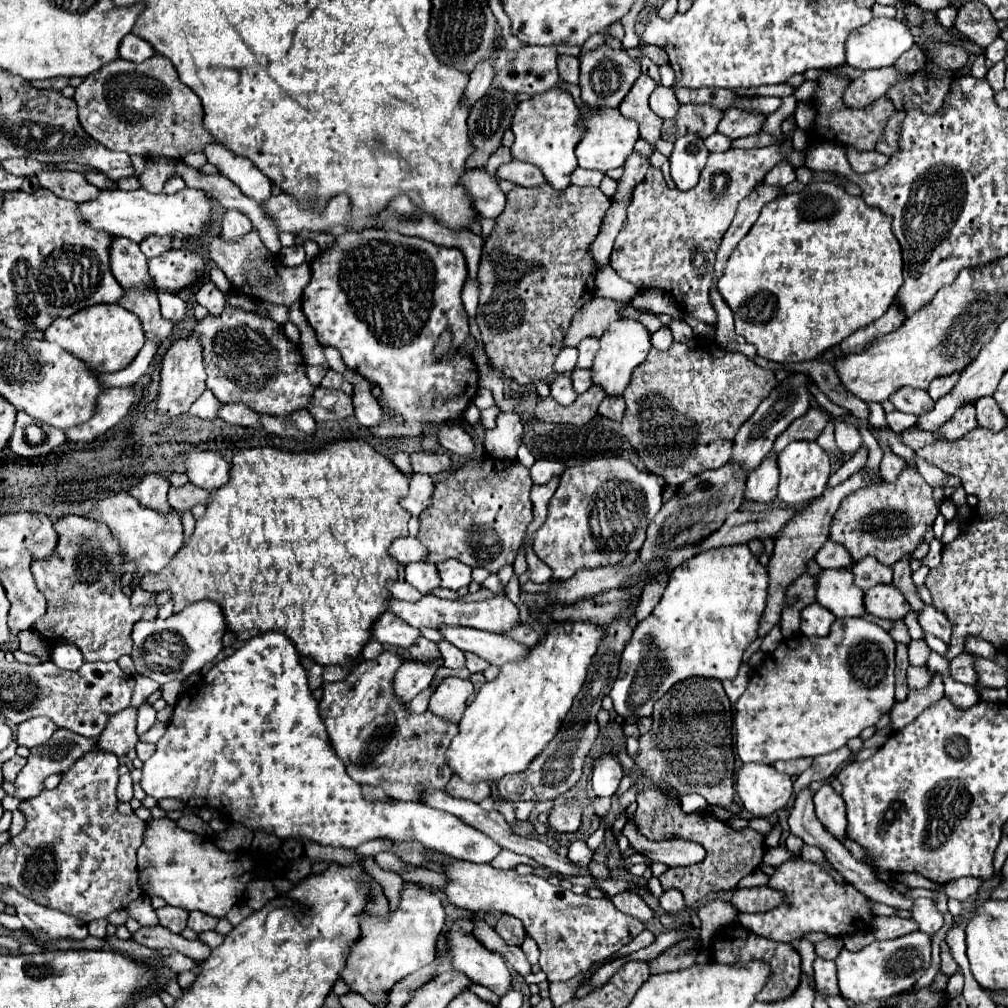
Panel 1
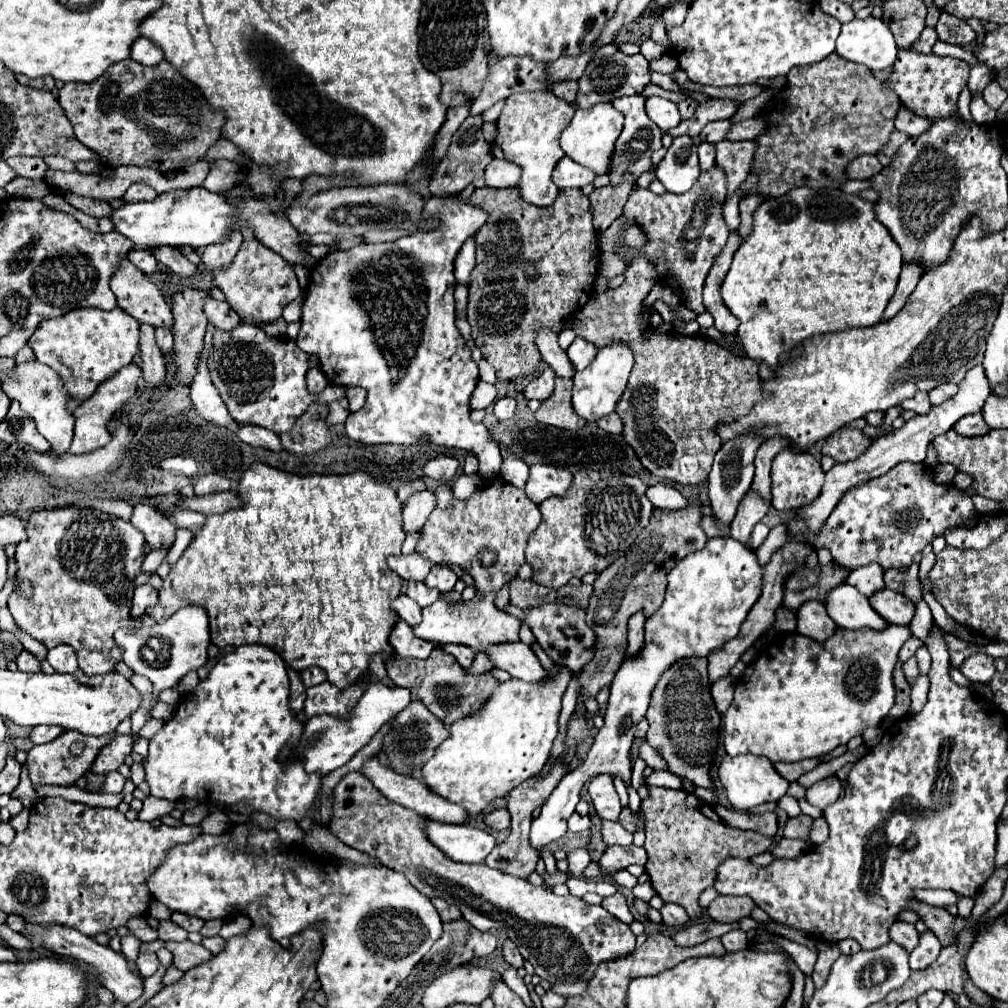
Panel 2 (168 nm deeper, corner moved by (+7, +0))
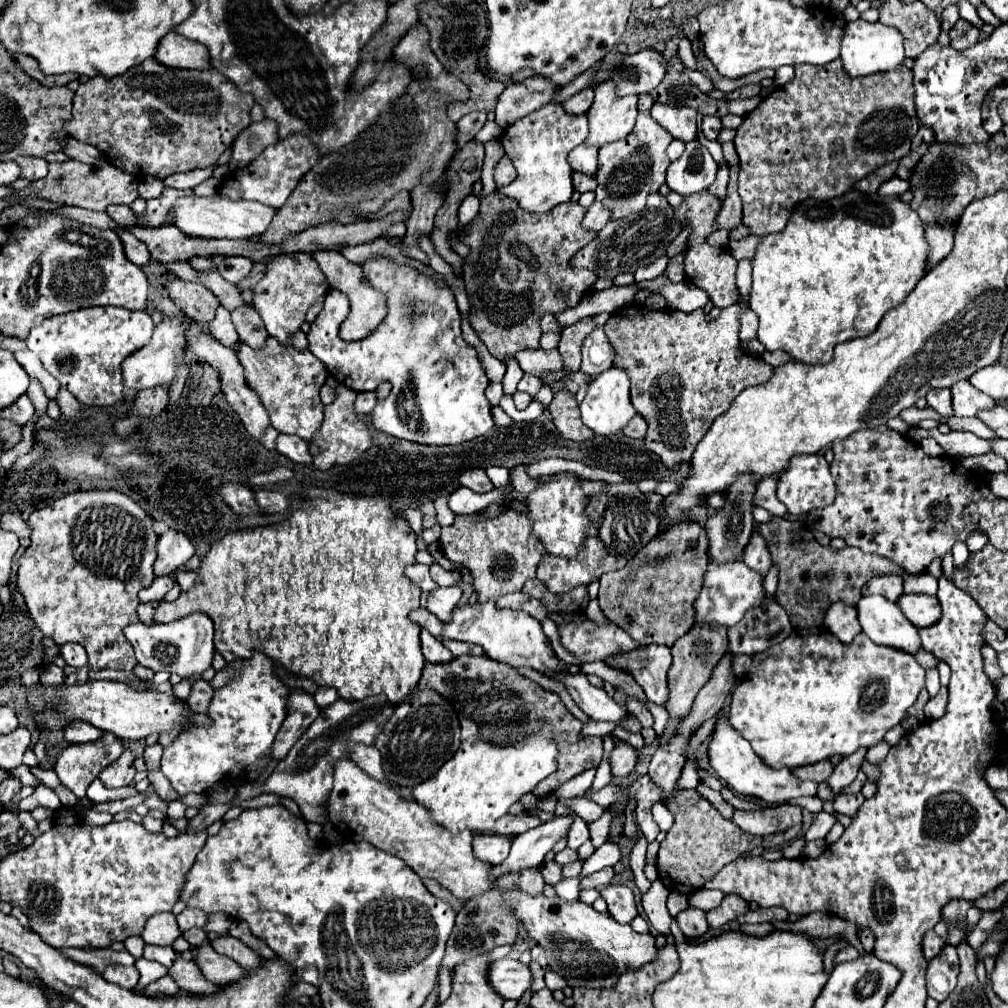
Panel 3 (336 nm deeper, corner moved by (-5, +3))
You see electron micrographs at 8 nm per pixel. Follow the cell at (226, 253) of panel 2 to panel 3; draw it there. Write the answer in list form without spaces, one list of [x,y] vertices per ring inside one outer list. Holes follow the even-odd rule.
[[[227,256],[219,264],[219,274],[231,284],[239,284],[241,280],[245,280],[249,276],[251,268],[253,268],[253,260],[243,258],[243,256]]]

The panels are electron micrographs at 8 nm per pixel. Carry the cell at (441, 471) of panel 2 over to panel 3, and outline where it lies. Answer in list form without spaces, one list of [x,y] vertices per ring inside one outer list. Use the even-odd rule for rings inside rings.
[[[475,468],[475,470],[467,470],[467,472],[463,472],[459,480],[461,480],[463,486],[467,486],[467,488],[471,488],[473,492],[479,492],[479,494],[485,494],[485,492],[491,492],[491,490],[493,490],[491,480],[487,478],[485,470],[481,470],[481,468]]]

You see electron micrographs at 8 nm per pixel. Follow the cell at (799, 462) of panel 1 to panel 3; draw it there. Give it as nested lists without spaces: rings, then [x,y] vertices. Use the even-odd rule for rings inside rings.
[[[821,454],[815,456],[795,456],[791,458],[789,470],[781,474],[777,484],[777,498],[787,506],[789,514],[801,516],[817,508],[825,508],[835,500],[835,480],[829,472],[829,464]]]

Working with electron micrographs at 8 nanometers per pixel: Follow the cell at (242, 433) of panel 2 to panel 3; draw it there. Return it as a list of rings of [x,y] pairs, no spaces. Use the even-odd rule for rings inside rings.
[[[279,434],[277,438],[277,450],[291,458],[293,462],[301,462],[301,464],[311,464],[313,458],[309,454],[309,446],[303,438],[295,438],[295,436],[287,436],[287,434]]]

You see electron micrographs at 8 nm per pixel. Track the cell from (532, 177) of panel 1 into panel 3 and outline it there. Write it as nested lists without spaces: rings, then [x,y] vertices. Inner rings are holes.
[[[503,156],[503,158],[497,162],[497,166],[495,166],[495,182],[497,182],[497,188],[513,182],[515,176],[517,176],[517,172],[515,172],[515,166],[513,166],[511,158]]]

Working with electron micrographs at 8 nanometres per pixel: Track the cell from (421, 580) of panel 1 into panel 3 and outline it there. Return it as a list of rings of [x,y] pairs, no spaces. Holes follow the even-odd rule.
[[[435,588],[427,598],[427,610],[435,614],[441,622],[449,622],[453,616],[453,610],[457,608],[457,602],[461,598],[461,588]]]

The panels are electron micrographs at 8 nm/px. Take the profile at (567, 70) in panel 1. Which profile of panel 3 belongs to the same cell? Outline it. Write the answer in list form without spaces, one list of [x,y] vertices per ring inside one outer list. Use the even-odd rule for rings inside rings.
[[[585,88],[579,94],[575,94],[573,98],[569,98],[563,104],[563,108],[569,114],[587,114],[587,110],[591,108],[591,104],[593,104],[593,88]]]

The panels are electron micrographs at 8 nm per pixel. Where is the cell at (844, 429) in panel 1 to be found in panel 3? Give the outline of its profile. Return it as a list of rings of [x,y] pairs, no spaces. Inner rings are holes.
[[[911,428],[913,440],[923,440],[927,436],[933,436],[941,442],[941,446],[945,448],[947,454],[951,456],[979,456],[979,454],[987,454],[991,452],[991,442],[989,440],[981,440],[979,436],[971,434],[971,432],[949,432],[945,436],[939,434],[939,430],[921,430],[921,428]]]

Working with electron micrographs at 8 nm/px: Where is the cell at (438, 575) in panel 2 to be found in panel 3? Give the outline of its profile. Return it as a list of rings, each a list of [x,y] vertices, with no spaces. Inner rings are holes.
[[[431,564],[431,578],[439,584],[439,586],[453,586],[461,580],[461,574],[455,570],[445,570],[439,564]]]

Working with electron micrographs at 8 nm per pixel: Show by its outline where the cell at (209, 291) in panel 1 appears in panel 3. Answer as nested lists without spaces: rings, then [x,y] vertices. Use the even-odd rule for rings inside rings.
[[[243,306],[243,308],[233,310],[231,318],[233,318],[233,324],[237,328],[239,340],[243,340],[247,346],[251,346],[255,350],[265,346],[265,340],[269,334],[263,326],[261,316],[257,314],[257,310],[253,306]]]

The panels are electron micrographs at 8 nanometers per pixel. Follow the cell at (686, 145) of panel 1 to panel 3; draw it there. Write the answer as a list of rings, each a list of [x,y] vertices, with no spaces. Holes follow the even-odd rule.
[[[693,140],[687,144],[683,156],[667,168],[667,186],[681,196],[703,192],[715,180],[717,168],[709,150],[699,140]]]

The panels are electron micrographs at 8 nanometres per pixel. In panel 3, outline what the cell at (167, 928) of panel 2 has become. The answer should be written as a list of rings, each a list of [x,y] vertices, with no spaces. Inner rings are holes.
[[[191,928],[191,930],[187,930],[187,932],[183,934],[183,938],[185,938],[191,946],[201,946],[203,942],[209,942],[207,932],[201,930],[201,928]]]

